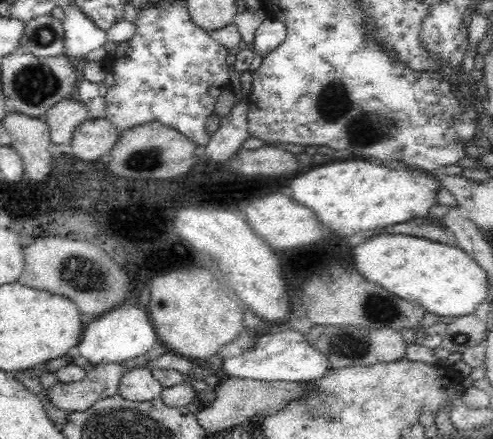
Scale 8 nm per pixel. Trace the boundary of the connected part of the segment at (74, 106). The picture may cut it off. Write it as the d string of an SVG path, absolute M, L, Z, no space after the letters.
M68 98L55 104L42 120L49 128L51 143L71 145L75 130L88 119L86 106Z

